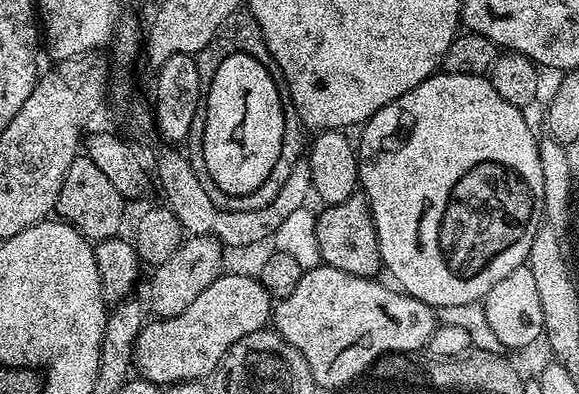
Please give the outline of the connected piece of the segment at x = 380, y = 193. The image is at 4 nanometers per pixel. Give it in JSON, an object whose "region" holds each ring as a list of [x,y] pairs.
{"region":[[[441,71],[439,74],[427,76],[421,84],[414,86],[414,90],[402,94],[402,98],[382,106],[382,110],[378,110],[369,120],[365,120],[359,129],[359,132],[361,131],[360,144],[358,140],[359,187],[368,200],[374,218],[381,265],[397,280],[395,283],[403,291],[409,296],[426,302],[434,310],[483,301],[488,291],[498,286],[498,282],[502,282],[502,278],[510,275],[515,268],[525,267],[530,254],[530,246],[534,242],[536,233],[542,227],[540,219],[545,219],[546,213],[538,136],[537,133],[532,133],[532,128],[528,125],[528,120],[524,115],[521,109],[506,102],[506,98],[502,98],[502,94],[494,90],[491,79],[484,76],[467,76]]]}

